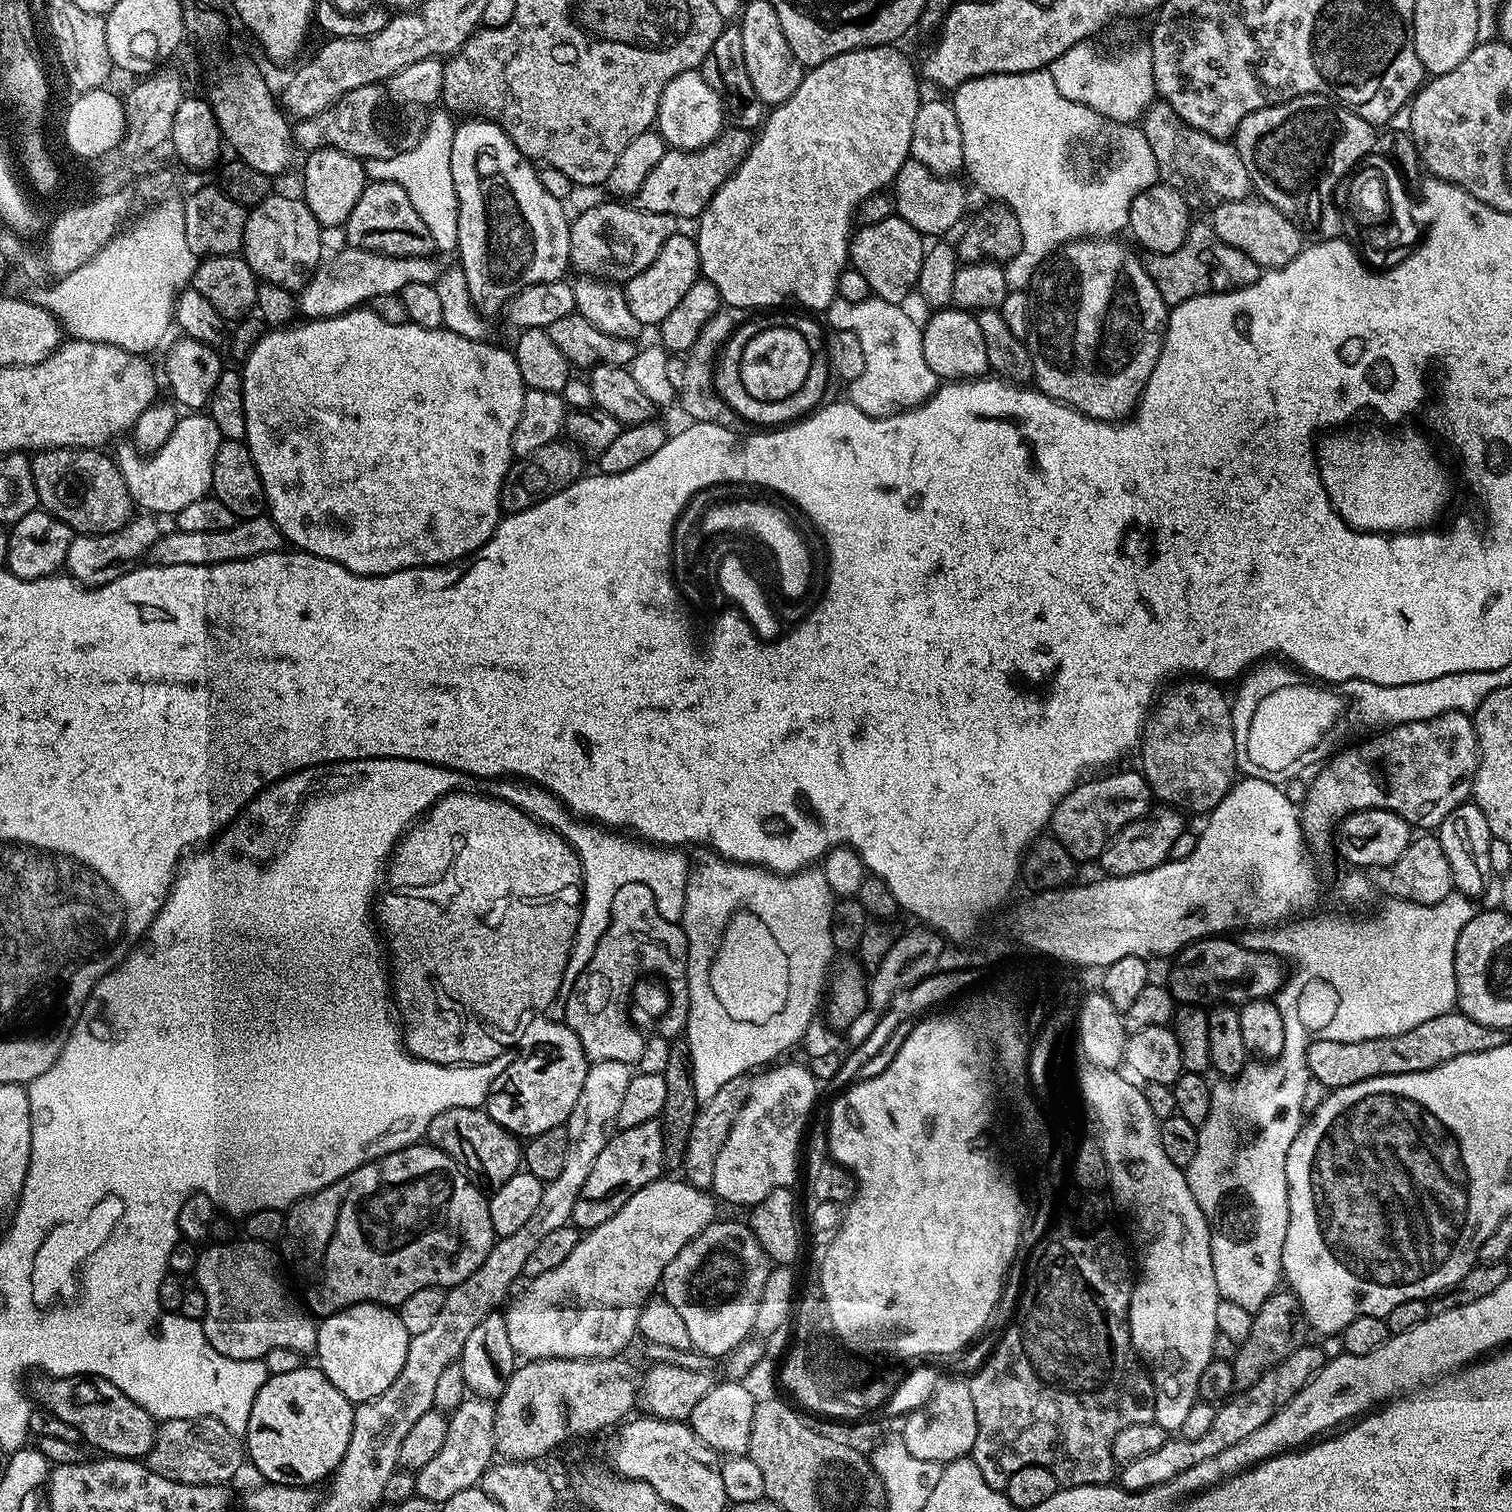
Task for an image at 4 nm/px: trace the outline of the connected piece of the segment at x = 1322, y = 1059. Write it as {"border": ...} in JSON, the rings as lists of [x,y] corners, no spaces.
{"border":[[[1459,1010],[1430,1018],[1414,1030],[1406,1030],[1397,1036],[1374,1038],[1362,1042],[1334,1042],[1333,1040],[1313,1040],[1308,1045],[1308,1070],[1310,1076],[1318,1079],[1328,1089],[1354,1086],[1354,1082],[1369,1080],[1375,1076],[1394,1074],[1414,1074],[1442,1066],[1462,1054],[1478,1054],[1482,1050],[1494,1050],[1506,1042],[1506,1032],[1502,1028],[1491,1028],[1474,1022],[1474,1018]]]}

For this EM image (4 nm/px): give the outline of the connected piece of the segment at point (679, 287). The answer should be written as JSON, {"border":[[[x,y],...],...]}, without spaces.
{"border":[[[677,234],[665,242],[662,250],[658,250],[658,258],[654,258],[646,270],[634,274],[634,278],[623,285],[626,306],[630,306],[630,311],[641,326],[659,326],[698,279],[701,279],[700,255],[695,239],[691,235]]]}

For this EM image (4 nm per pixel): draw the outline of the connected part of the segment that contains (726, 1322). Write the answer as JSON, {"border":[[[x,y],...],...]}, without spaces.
{"border":[[[722,1220],[703,1228],[689,1244],[678,1250],[678,1254],[674,1254],[674,1262],[666,1266],[662,1281],[662,1295],[668,1299],[670,1306],[674,1306],[674,1310],[678,1310],[682,1322],[686,1322],[692,1348],[713,1358],[733,1353],[743,1340],[753,1335],[754,1314],[770,1271],[768,1255],[747,1223]]]}

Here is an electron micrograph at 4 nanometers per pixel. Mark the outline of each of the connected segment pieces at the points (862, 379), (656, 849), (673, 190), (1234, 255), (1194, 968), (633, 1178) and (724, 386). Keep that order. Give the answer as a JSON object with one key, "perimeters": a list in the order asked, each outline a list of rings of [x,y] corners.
{"perimeters":[[[[837,298],[826,309],[829,329],[853,332],[858,334],[858,342],[862,342],[862,354],[866,357],[866,370],[862,370],[860,377],[847,385],[847,399],[868,416],[896,416],[900,412],[908,412],[929,400],[938,387],[938,377],[934,374],[934,370],[930,370],[930,366],[926,366],[926,354],[922,354],[921,325],[919,323],[916,325],[903,312],[904,310],[899,304],[891,304],[875,298],[862,302],[846,302]]],[[[508,782],[505,784],[508,785],[502,792],[503,800],[515,808],[526,810],[536,823],[543,824],[549,830],[559,832],[572,845],[572,851],[580,860],[582,907],[572,949],[568,955],[568,965],[564,971],[565,985],[572,985],[582,974],[582,970],[588,968],[590,958],[594,958],[594,950],[598,950],[598,942],[602,938],[602,934],[606,934],[608,923],[612,917],[614,894],[618,894],[618,890],[622,886],[627,884],[646,886],[654,894],[658,914],[662,914],[662,918],[666,918],[666,922],[680,924],[683,921],[690,860],[687,855],[684,857],[680,853],[683,851],[679,847],[657,846],[651,842],[631,844],[630,841],[623,840],[620,837],[623,835],[617,834],[615,831],[601,830],[591,823],[573,818],[558,797],[538,784],[531,782]]],[[[725,127],[720,137],[693,152],[665,151],[662,162],[650,170],[634,197],[635,207],[644,212],[683,218],[699,217],[722,184],[729,180],[752,149],[753,133],[747,128]]],[[[1193,223],[1182,246],[1170,254],[1161,256],[1152,254],[1147,257],[1146,267],[1154,286],[1158,286],[1158,294],[1162,294],[1165,304],[1175,306],[1190,298],[1209,296],[1215,292],[1233,292],[1246,286],[1254,286],[1262,275],[1262,269],[1254,258],[1242,254],[1242,250],[1234,250],[1234,246],[1226,246],[1218,234],[1214,234],[1211,223]]],[[[1205,938],[1189,944],[1187,948],[1181,948],[1175,953],[1171,961],[1172,969],[1168,972],[1166,987],[1176,1002],[1204,1002],[1200,1000],[1216,1000],[1212,1002],[1227,1002],[1233,1006],[1243,1006],[1249,1000],[1262,1000],[1275,997],[1281,991],[1282,981],[1286,972],[1280,969],[1281,957],[1274,956],[1270,952],[1256,952],[1252,948],[1242,946],[1232,938]]],[[[659,1119],[642,1122],[642,1126],[621,1128],[606,1142],[602,1154],[594,1158],[594,1166],[590,1166],[590,1175],[586,1178],[586,1186],[578,1194],[578,1202],[574,1202],[571,1223],[577,1229],[597,1228],[602,1222],[614,1218],[642,1186],[661,1179],[665,1171],[664,1162],[664,1130]]],[[[816,320],[799,321],[798,327],[802,338],[806,338],[806,342],[812,347],[810,374],[806,374],[806,382],[794,394],[790,394],[790,398],[782,398],[781,400],[753,400],[746,394],[746,390],[742,386],[742,354],[744,353],[745,333],[737,330],[724,343],[724,349],[717,356],[712,370],[712,386],[715,395],[720,397],[723,404],[730,406],[730,410],[734,410],[734,414],[738,414],[745,425],[760,424],[756,426],[764,430],[775,430],[781,426],[795,424],[821,407],[822,401],[825,399],[825,397],[823,398],[824,391],[828,388],[828,380],[830,381],[826,332],[822,324],[822,329],[820,329],[820,324]]]]}

